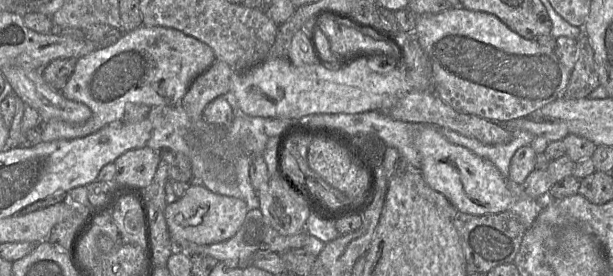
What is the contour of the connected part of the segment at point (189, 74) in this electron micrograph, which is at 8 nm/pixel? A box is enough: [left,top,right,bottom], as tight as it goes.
[42,25,215,141]

